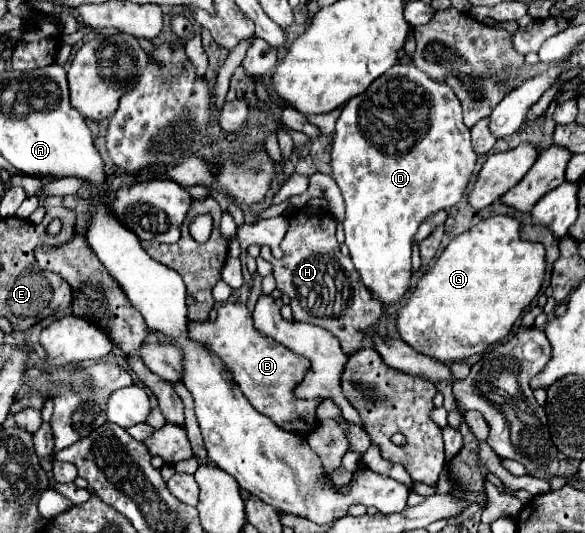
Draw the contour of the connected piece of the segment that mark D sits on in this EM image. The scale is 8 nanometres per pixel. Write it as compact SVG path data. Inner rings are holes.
M395 64L389 72L385 72L381 78L377 78L363 94L351 98L345 106L343 112L337 120L337 130L335 130L335 138L333 138L333 152L331 152L331 178L337 182L341 196L345 200L345 220L343 220L343 230L345 230L345 244L349 248L351 260L357 268L357 272L361 274L363 284L367 286L367 290L373 294L373 298L377 298L383 308L389 308L393 304L397 304L411 288L411 244L413 244L413 236L419 228L419 224L423 220L427 220L433 212L439 210L449 210L453 208L465 194L471 174L475 170L475 162L477 162L477 154L471 148L471 140L469 140L469 128L463 124L463 114L461 114L461 104L457 100L457 96L453 96L453 90L443 84L443 82L435 82L431 80L425 72L421 72L419 68L411 66L411 64Z

